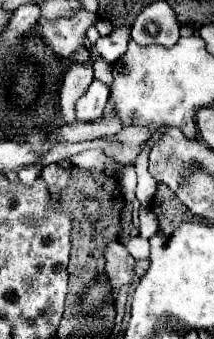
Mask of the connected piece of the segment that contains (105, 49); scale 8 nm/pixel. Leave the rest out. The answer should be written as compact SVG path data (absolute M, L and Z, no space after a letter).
M124 26L124 28L116 28L112 30L112 34L100 38L94 46L92 46L92 54L94 56L100 56L104 58L106 62L114 62L118 58L124 56L126 52L126 46L128 46L128 40L130 40L130 28Z

